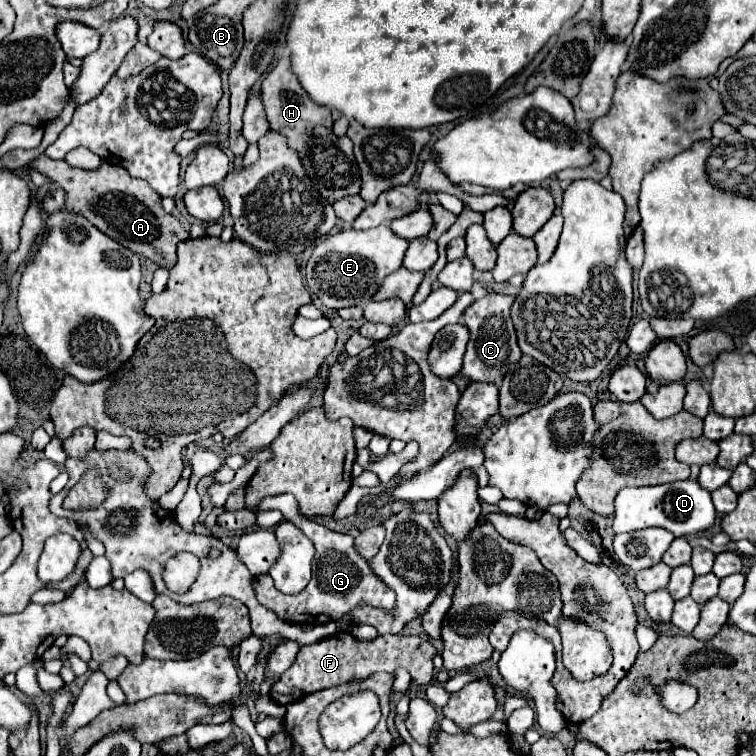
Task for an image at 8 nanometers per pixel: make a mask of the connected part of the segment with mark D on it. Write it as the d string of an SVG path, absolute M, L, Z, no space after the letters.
M680 480L674 484L662 484L662 486L646 486L646 488L624 488L618 492L614 500L616 512L614 512L614 534L632 532L638 528L666 528L674 536L688 536L694 532L704 532L712 528L716 510L710 498L710 492L700 486L698 480Z

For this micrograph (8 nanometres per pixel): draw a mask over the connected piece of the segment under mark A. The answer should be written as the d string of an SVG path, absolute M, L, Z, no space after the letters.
M44 154L36 158L34 168L60 184L60 188L66 192L68 212L84 216L100 232L134 254L150 258L162 268L172 268L176 264L176 244L186 240L188 232L174 216L164 212L162 198L150 188L146 180L130 176L126 168L116 164L102 162L96 170L84 170L68 166L64 160L52 160Z

